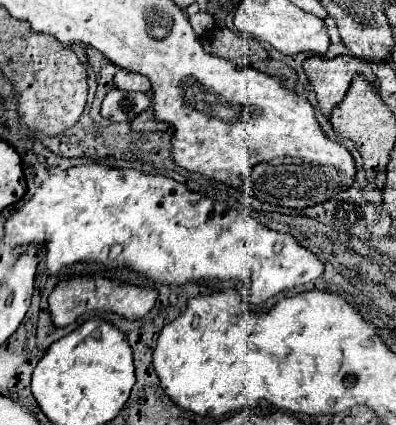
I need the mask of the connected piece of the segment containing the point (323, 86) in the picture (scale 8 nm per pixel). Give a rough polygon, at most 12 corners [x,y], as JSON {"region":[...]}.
{"region":[[349,54],[303,64],[325,118],[343,102],[355,74],[371,86],[371,68]]}

